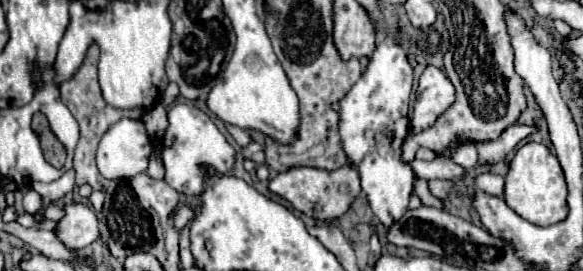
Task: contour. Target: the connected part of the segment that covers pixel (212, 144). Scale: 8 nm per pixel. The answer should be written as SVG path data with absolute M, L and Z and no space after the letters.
M175 104L169 108L169 126L163 136L163 164L165 164L165 182L173 186L177 192L195 196L203 190L203 170L201 164L215 166L219 174L231 172L235 164L235 150L219 132L215 122L201 112L197 106L189 104Z

